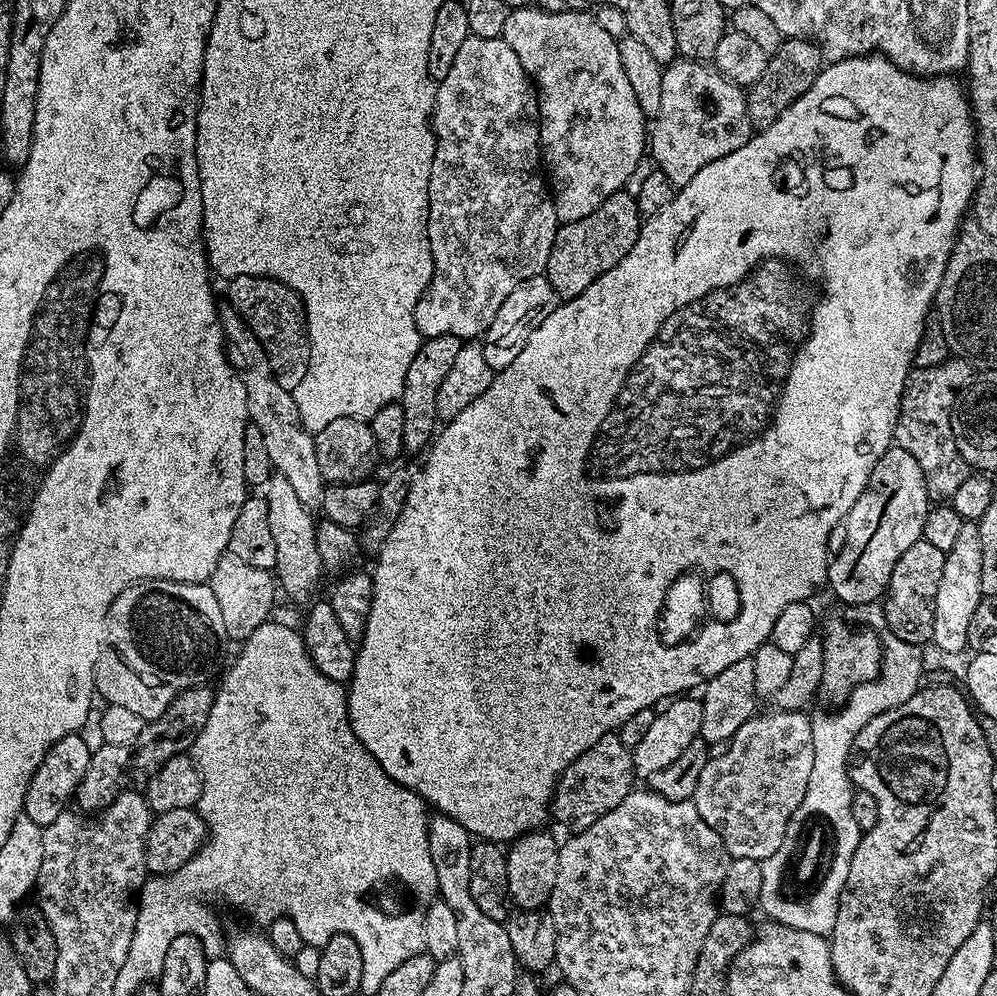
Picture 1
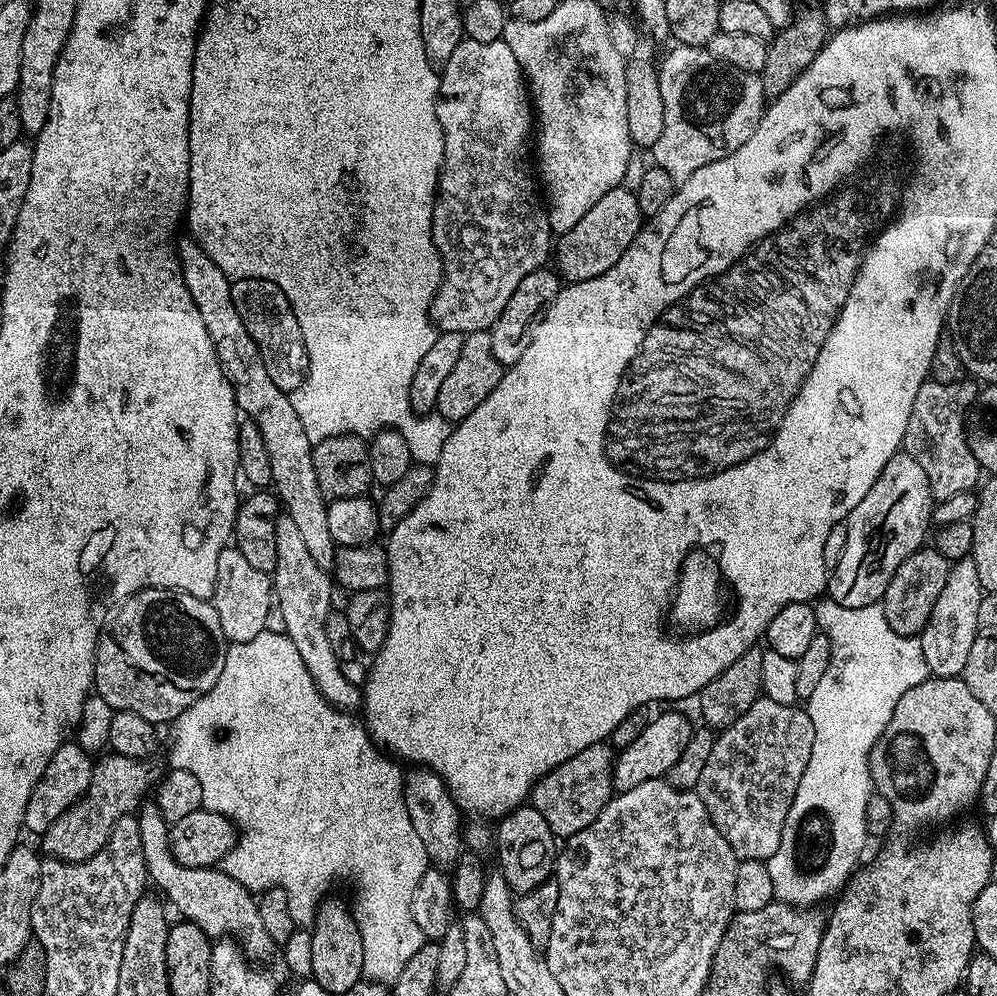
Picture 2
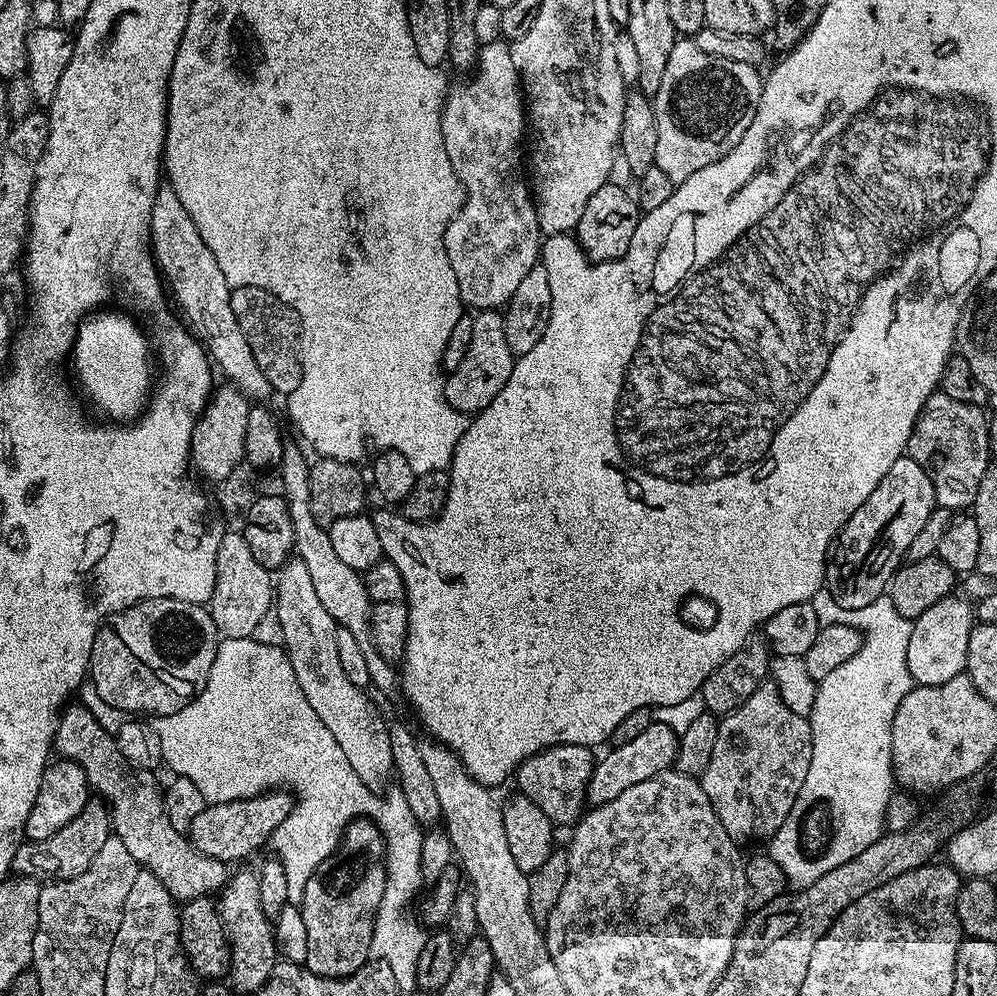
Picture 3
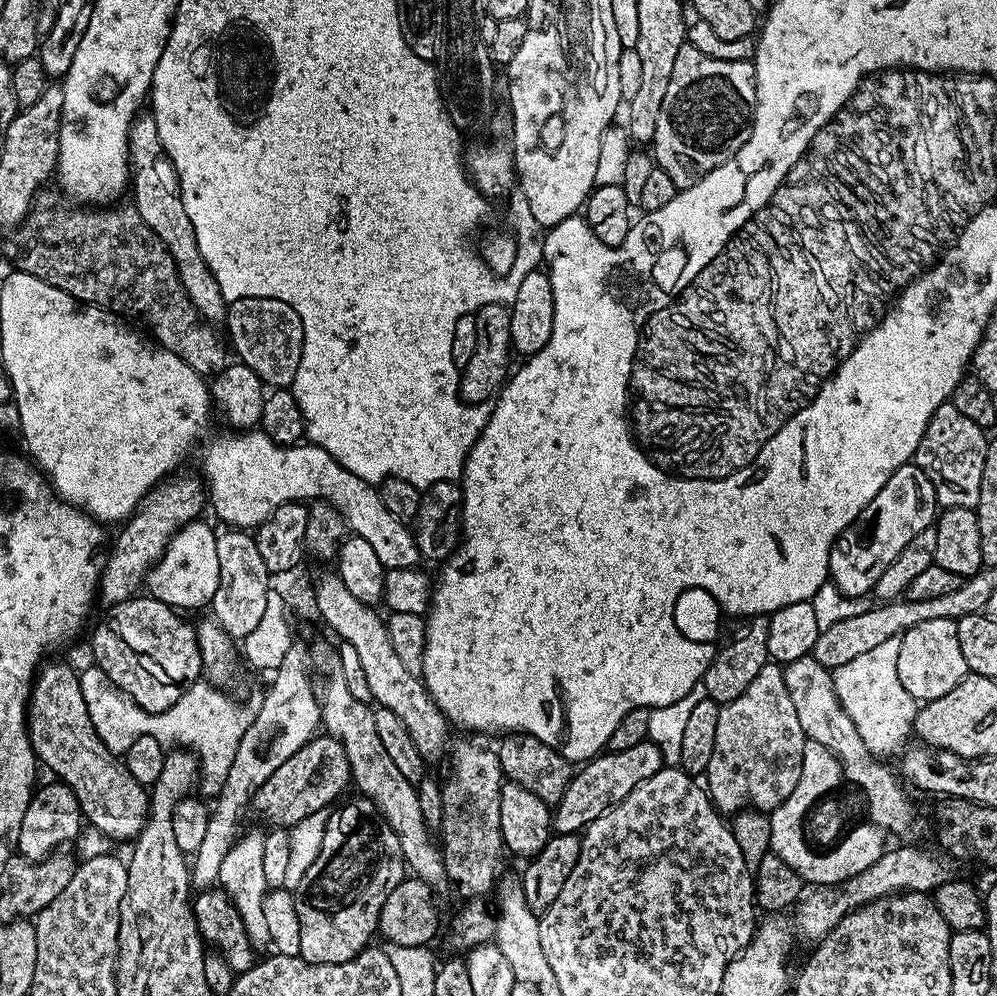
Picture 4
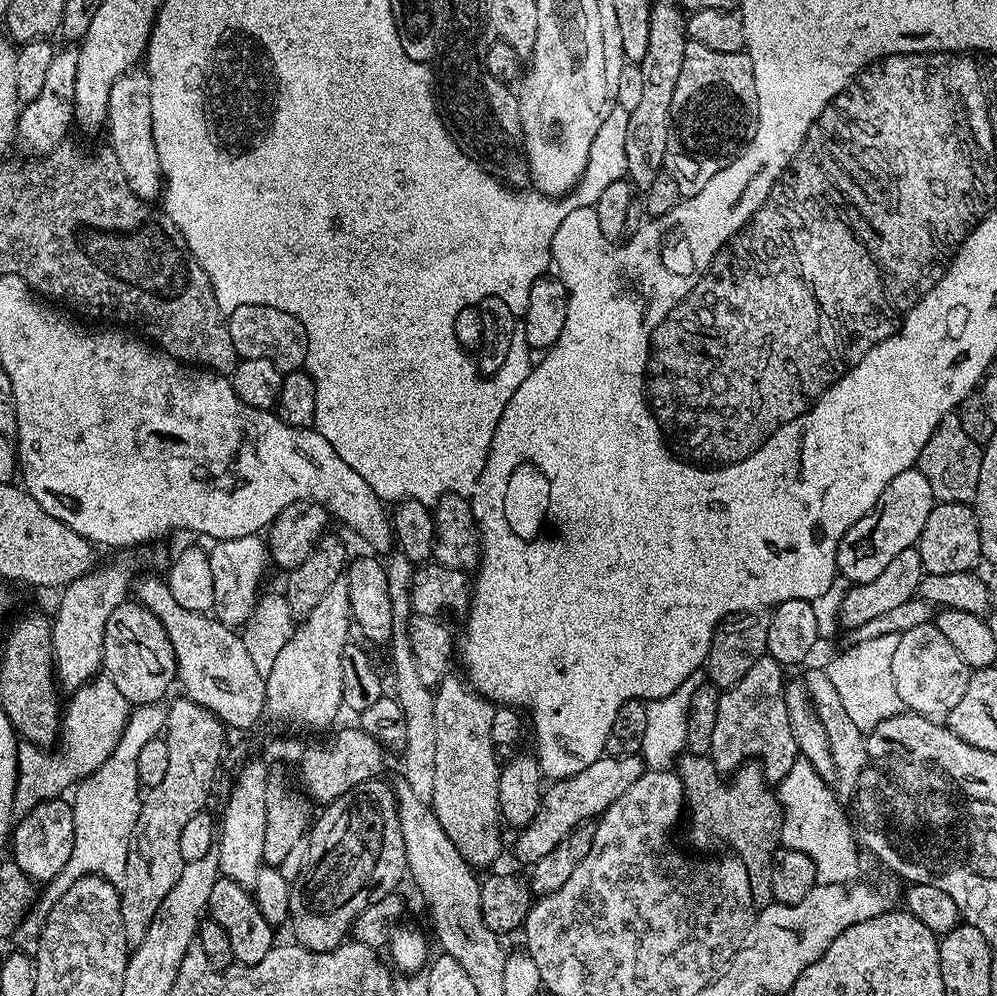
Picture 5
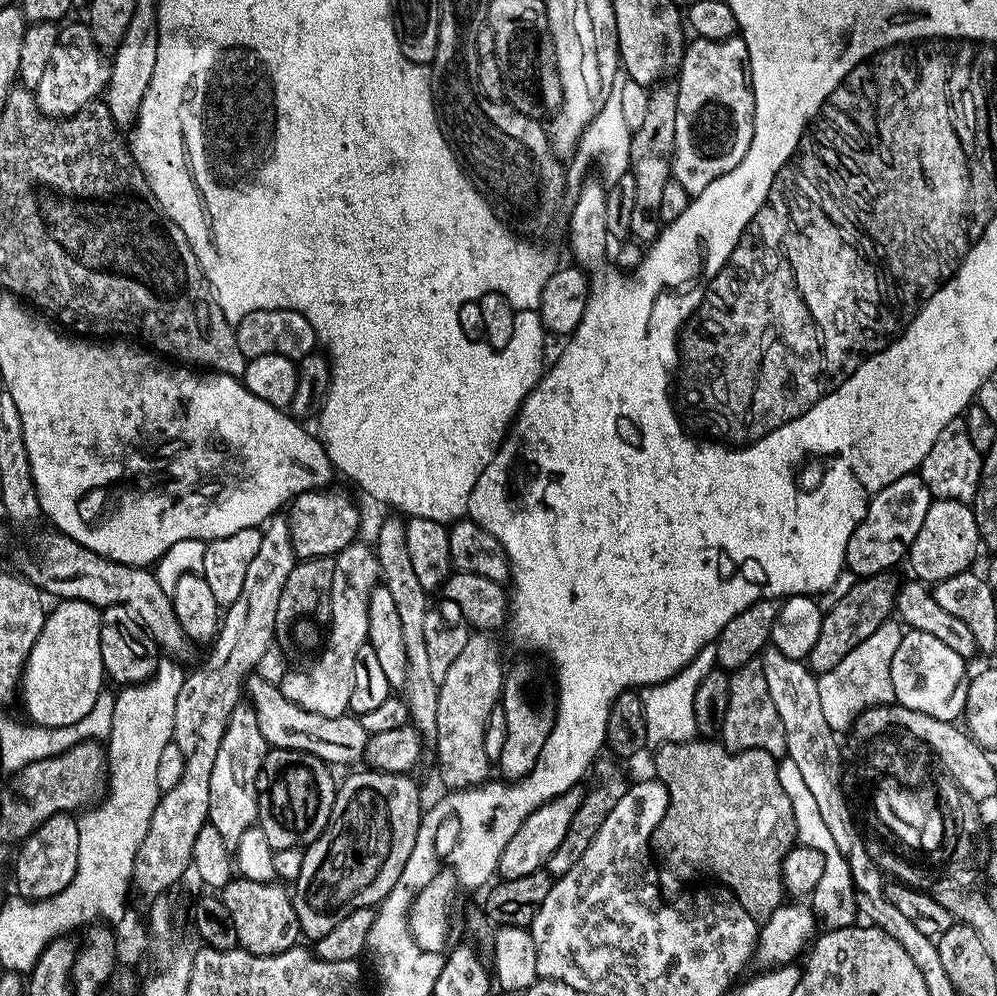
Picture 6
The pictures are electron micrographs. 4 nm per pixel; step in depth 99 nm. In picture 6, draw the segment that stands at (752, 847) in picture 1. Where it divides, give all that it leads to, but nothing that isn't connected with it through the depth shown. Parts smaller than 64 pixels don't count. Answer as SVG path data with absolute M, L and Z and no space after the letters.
M759 659L746 662L729 675L730 702L726 706L726 718L720 727L719 739L729 752L742 750L766 750L772 756L783 757L786 753L786 730L782 730L782 718L774 710L770 690L766 686L766 674L762 674Z

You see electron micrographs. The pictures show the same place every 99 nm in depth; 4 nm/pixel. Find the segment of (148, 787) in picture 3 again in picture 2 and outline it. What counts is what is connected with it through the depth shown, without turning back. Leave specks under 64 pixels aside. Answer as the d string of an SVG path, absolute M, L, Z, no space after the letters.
M154 802L141 805L138 812L142 854L148 867L149 881L161 888L163 899L181 912L183 919L197 924L209 938L235 938L245 955L254 962L266 962L279 957L280 946L267 933L262 918L259 917L257 899L242 882L230 878L219 867L191 868L182 866L172 853L168 841L169 823L164 819L160 808Z

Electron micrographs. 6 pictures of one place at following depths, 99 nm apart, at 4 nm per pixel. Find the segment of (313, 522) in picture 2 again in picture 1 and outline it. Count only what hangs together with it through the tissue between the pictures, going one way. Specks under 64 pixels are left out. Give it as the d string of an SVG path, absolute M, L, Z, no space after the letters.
M231 306L220 308L220 325L224 331L224 347L228 350L228 361L231 362L232 368L238 374L238 378L242 378L242 386L246 390L248 420L254 426L258 426L263 440L266 441L266 450L270 453L270 462L275 475L286 478L286 482L290 482L294 494L298 494L298 498L305 508L309 510L315 509L315 504L317 507L324 499L326 481L324 481L322 474L318 470L318 454L316 453L316 442L313 433L308 432L306 426L302 426L302 418L298 414L298 406L294 402L291 391L278 386L278 378L274 378L274 370L270 370L270 362L266 358L266 350L262 350L254 330L250 330L250 326L246 326L246 322Z

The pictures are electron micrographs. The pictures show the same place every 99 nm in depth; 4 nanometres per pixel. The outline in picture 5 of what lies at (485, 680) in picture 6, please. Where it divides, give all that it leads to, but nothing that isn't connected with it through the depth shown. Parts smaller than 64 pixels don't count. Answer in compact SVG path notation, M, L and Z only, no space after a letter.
M446 675L434 689L434 735L438 747L434 762L434 798L431 805L438 822L442 822L442 830L446 830L446 838L454 842L467 864L476 870L490 867L500 856L502 817L498 802L498 778L502 764L501 761L496 761L498 745L490 734L495 713L493 701L480 695L463 675Z

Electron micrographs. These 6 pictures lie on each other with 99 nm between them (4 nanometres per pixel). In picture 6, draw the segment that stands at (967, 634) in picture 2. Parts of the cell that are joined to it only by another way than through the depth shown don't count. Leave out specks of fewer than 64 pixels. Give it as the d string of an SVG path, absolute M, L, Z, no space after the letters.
M911 630L904 632L898 650L890 662L890 682L894 682L895 703L903 708L918 710L918 714L930 714L930 718L959 721L964 714L968 697L970 671L965 657L954 654L939 638Z

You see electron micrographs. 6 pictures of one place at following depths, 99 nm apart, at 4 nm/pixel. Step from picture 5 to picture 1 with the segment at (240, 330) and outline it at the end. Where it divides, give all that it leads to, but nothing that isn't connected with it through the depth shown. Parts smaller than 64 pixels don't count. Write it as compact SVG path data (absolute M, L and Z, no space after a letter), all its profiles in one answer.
M239 276L227 281L227 303L254 330L262 350L266 350L266 358L270 362L270 370L274 370L274 378L278 378L278 386L293 389L306 378L306 370L310 366L310 350L308 349L308 321L304 319L304 303L293 288L287 288L280 280L271 280L268 276Z

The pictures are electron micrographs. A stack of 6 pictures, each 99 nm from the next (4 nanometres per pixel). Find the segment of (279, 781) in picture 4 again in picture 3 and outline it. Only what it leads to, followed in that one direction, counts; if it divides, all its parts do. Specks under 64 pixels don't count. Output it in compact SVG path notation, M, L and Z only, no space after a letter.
M273 790L261 792L259 796L251 796L246 800L235 800L234 803L205 805L192 821L187 835L202 854L231 865L232 860L244 860L258 848L265 847L274 830L286 822L293 803L293 797L287 791Z

